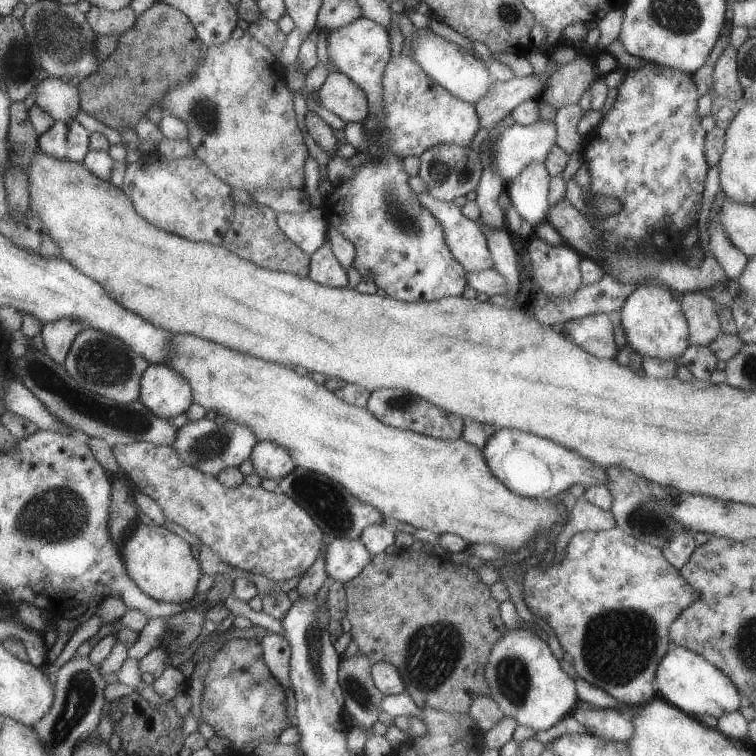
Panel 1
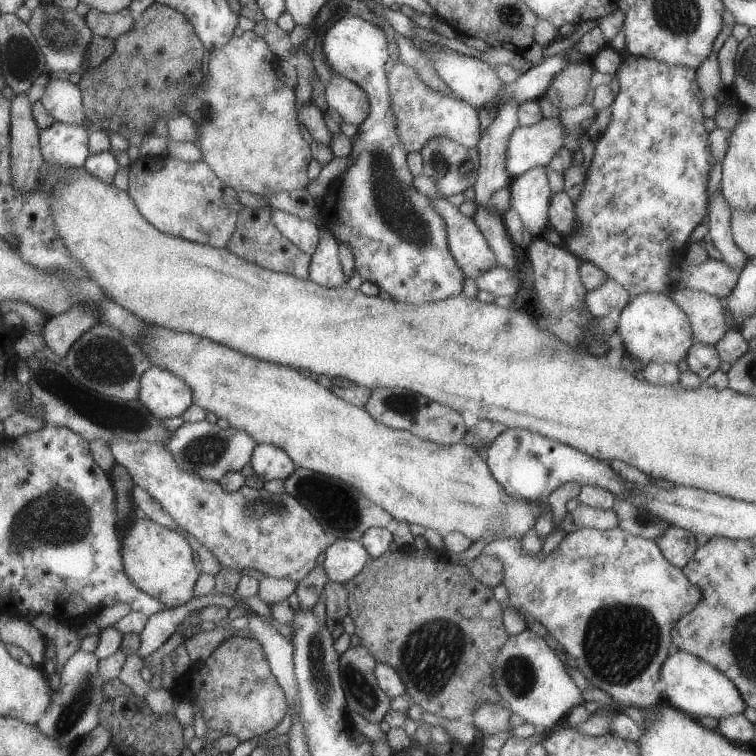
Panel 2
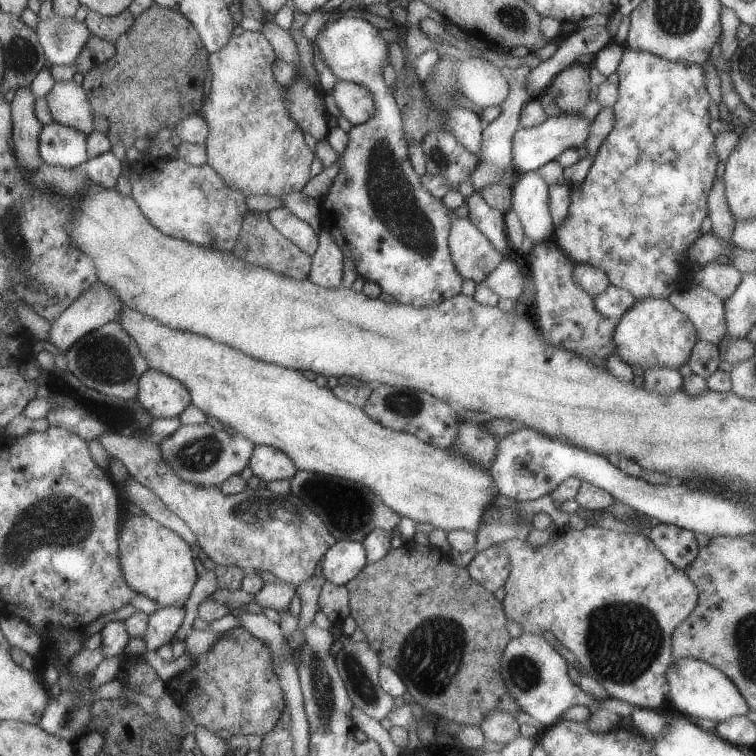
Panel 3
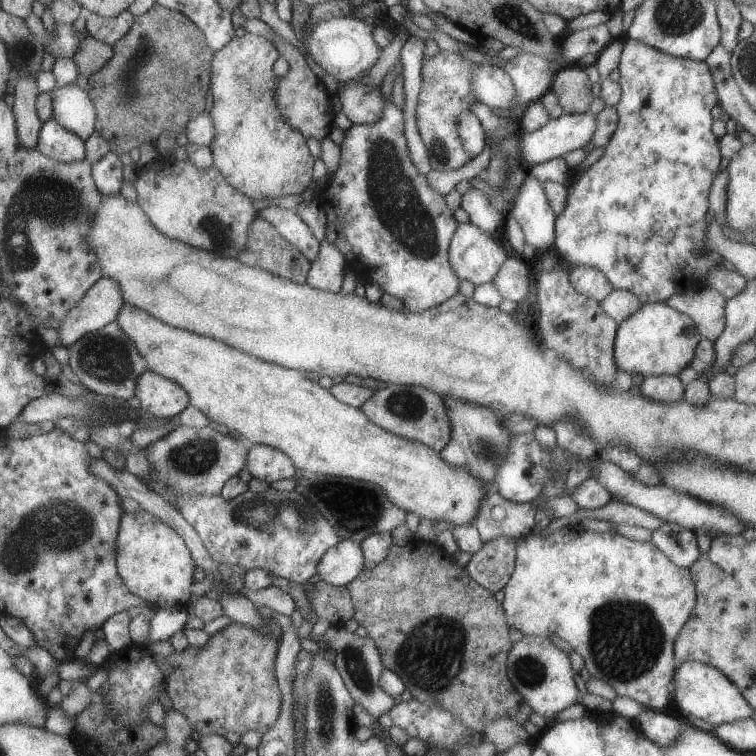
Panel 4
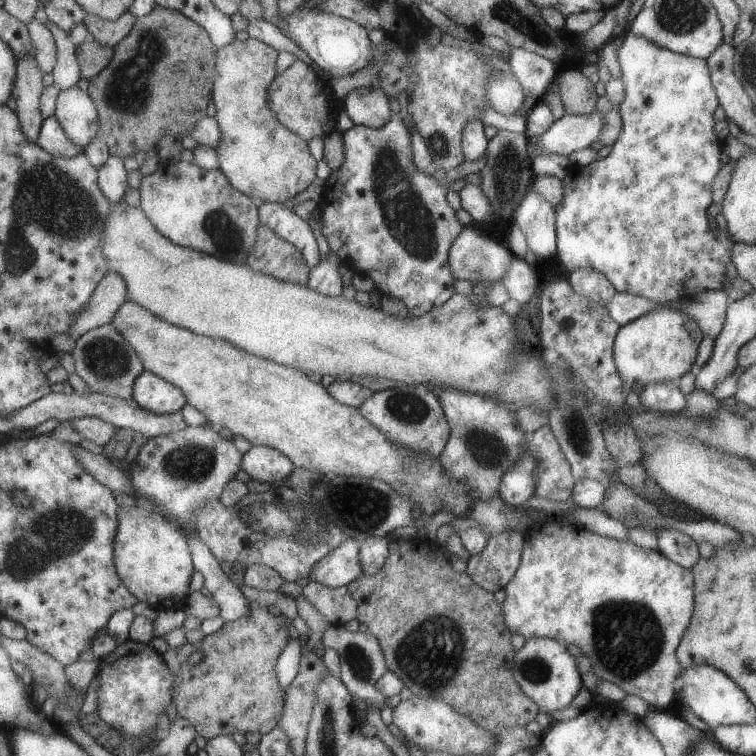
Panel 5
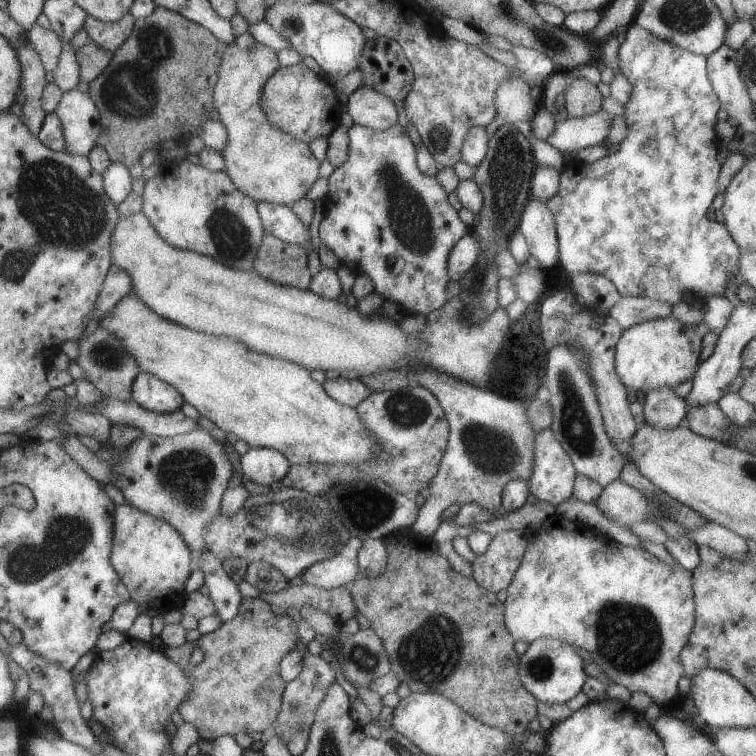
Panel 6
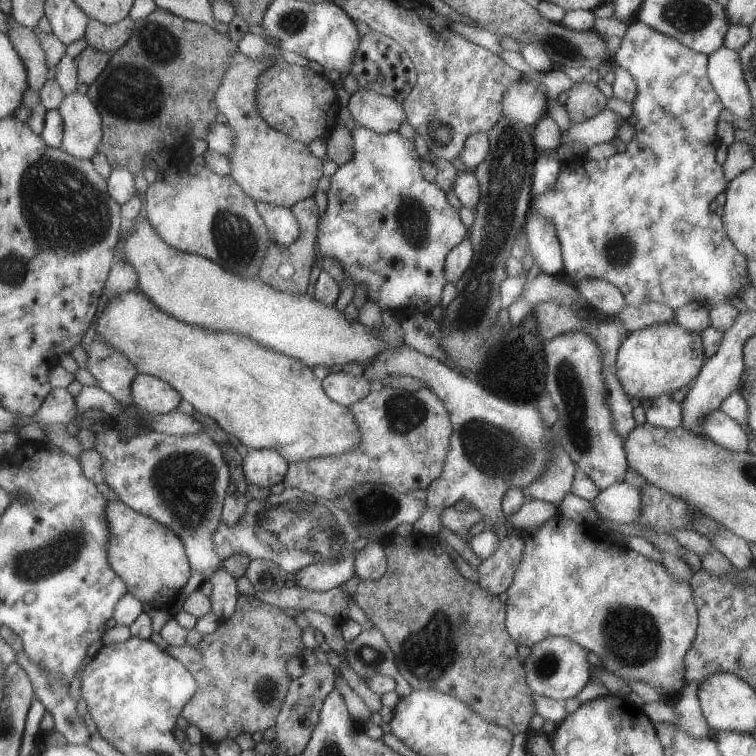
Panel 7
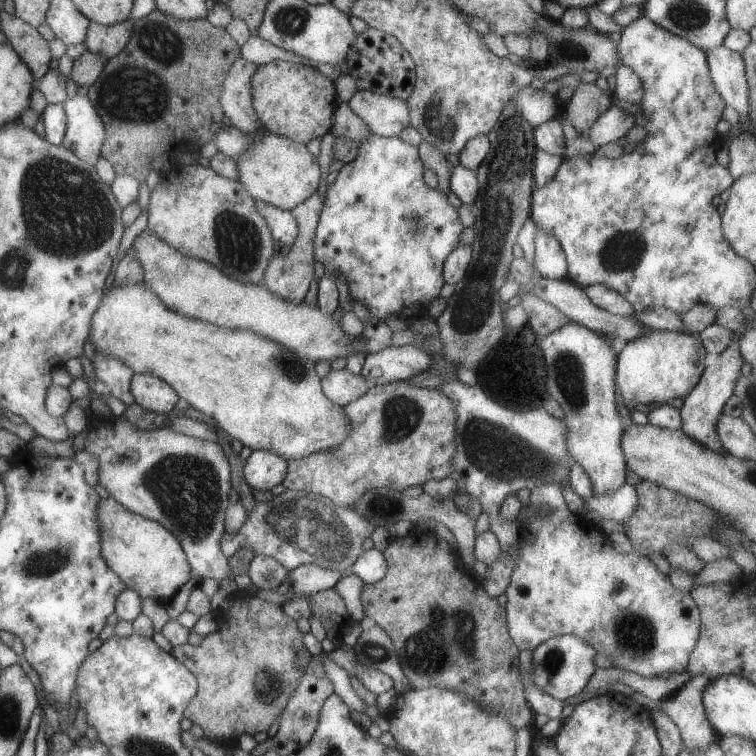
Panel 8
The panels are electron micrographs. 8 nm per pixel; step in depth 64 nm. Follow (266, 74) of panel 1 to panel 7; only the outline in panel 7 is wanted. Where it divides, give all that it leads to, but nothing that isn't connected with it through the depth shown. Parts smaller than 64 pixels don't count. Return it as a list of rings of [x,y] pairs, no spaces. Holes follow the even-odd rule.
[[[236,53],[226,69],[221,85],[215,92],[215,103],[235,134],[234,148],[228,158],[232,165],[234,180],[255,201],[291,208],[300,200],[314,197],[318,180],[322,178],[322,159],[312,154],[309,145],[268,126],[256,106],[258,75],[273,63],[248,58]]]

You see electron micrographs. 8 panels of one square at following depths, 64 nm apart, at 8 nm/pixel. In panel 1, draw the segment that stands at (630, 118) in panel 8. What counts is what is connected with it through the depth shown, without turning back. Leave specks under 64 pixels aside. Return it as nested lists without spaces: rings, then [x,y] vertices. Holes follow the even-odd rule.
[[[539,119],[529,125],[516,122],[497,137],[493,163],[502,178],[511,183],[531,162],[544,163],[556,145],[556,123]]]

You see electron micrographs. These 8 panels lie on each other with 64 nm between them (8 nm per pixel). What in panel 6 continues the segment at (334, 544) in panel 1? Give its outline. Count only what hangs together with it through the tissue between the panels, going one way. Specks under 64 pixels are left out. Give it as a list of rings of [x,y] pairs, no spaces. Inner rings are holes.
[[[352,537],[337,555],[309,566],[301,574],[303,582],[321,589],[349,585],[360,575],[357,556],[363,542],[361,538]]]

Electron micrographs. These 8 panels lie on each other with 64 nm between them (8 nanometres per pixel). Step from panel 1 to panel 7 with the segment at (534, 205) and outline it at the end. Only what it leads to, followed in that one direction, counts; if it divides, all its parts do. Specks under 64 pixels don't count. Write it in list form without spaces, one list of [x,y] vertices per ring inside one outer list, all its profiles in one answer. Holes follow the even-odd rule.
[[[530,210],[525,222],[528,231],[528,250],[542,273],[556,277],[565,271],[565,264],[555,226]]]

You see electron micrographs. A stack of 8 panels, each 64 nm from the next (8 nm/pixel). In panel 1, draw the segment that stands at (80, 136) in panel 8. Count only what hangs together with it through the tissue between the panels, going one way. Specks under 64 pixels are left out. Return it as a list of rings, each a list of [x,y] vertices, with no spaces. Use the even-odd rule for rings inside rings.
[[[43,76],[36,87],[35,103],[56,121],[76,120],[81,110],[79,88],[72,82],[58,77]]]

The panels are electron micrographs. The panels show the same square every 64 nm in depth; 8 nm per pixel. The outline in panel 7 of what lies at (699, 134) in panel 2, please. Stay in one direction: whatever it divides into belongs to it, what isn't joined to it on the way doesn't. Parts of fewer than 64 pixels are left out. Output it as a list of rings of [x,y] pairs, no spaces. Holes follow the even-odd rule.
[[[635,18],[628,24],[627,31],[624,37],[621,38],[620,47],[613,55],[613,65],[620,65],[628,70],[637,84],[638,96],[632,103],[633,116],[637,122],[635,125],[636,133],[632,141],[628,143],[625,152],[618,153],[605,160],[598,162],[582,161],[584,174],[580,172],[580,168],[576,168],[576,172],[572,172],[572,164],[564,164],[562,170],[558,173],[554,186],[551,186],[545,193],[533,197],[531,208],[539,217],[546,221],[551,221],[555,226],[557,237],[561,244],[565,272],[568,273],[568,276],[574,282],[579,283],[585,279],[608,281],[620,289],[628,304],[634,306],[641,305],[646,301],[662,303],[676,310],[694,301],[703,302],[709,306],[732,304],[732,298],[737,296],[741,299],[751,282],[747,271],[747,258],[736,250],[734,243],[726,234],[723,217],[718,216],[714,208],[710,208],[710,204],[715,206],[714,200],[716,196],[727,189],[729,182],[726,180],[723,166],[716,161],[716,150],[720,146],[717,124],[720,112],[725,106],[722,104],[709,79],[707,54],[695,51],[689,46],[683,45],[679,40],[662,34],[656,29],[651,29],[646,23]]]

